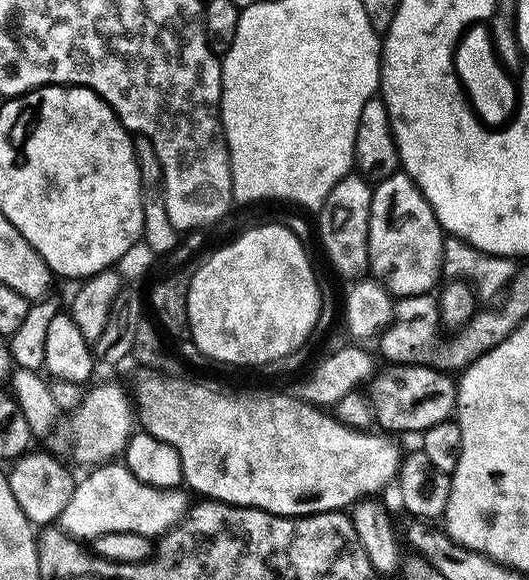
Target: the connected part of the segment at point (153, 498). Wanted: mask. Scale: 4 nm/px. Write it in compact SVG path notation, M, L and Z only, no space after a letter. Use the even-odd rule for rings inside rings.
M108 462L92 467L91 472L84 480L80 479L73 490L73 498L69 498L69 503L65 505L65 510L61 510L57 526L68 536L74 536L80 542L93 542L101 534L141 534L158 538L164 536L171 528L176 528L183 515L189 507L188 493L182 487L178 488L154 488L141 478L137 478L126 464L122 462Z

